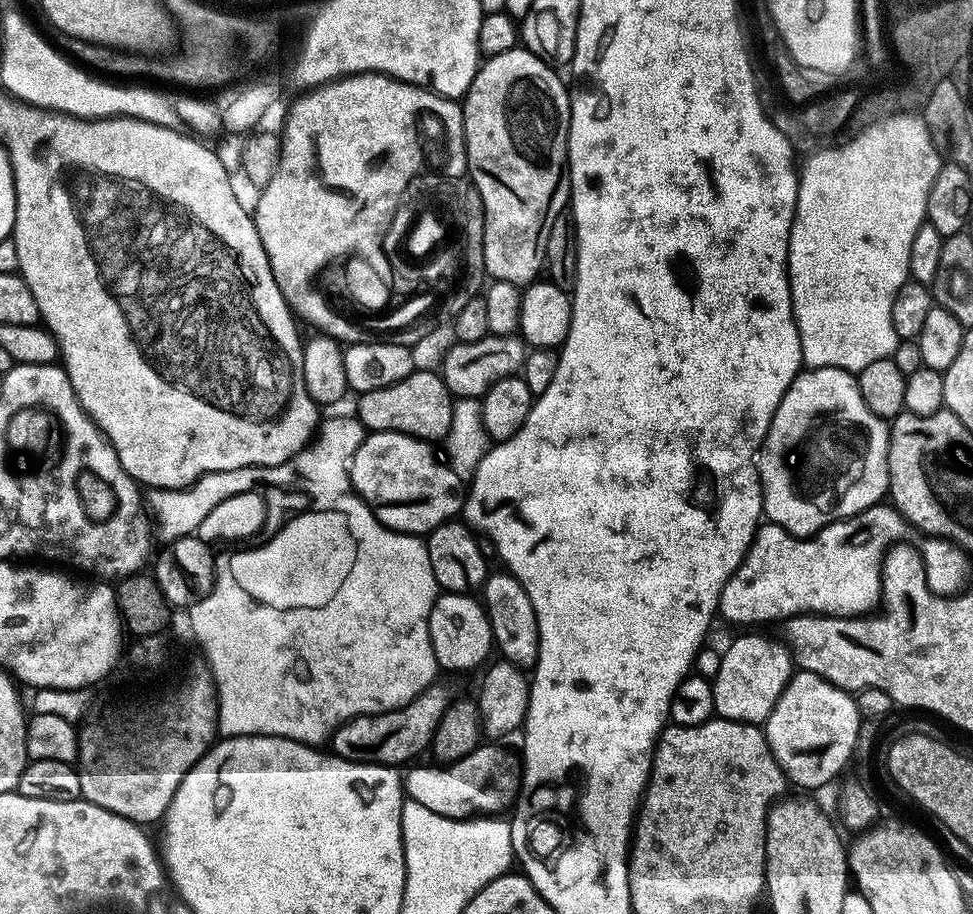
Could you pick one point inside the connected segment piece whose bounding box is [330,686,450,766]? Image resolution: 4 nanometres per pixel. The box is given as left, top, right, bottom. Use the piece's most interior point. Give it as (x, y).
(391, 738)

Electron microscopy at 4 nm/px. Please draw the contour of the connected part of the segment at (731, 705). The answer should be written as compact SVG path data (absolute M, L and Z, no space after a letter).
M740 636L728 649L723 649L720 657L720 665L718 666L718 674L711 677L712 689L714 690L714 706L716 707L715 715L721 720L737 720L743 724L754 724L757 726L763 725L764 721L768 719L768 716L774 710L774 706L778 702L778 698L783 694L784 687L788 685L789 680L794 675L794 655L791 647L783 639L775 640L772 636Z

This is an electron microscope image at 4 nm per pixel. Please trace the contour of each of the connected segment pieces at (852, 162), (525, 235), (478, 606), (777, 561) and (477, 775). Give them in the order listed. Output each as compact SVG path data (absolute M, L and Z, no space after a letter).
M892 120L888 124L874 128L867 135L861 136L850 148L843 151L821 153L813 151L813 156L799 169L798 183L800 189L796 195L796 213L788 239L788 285L792 295L792 318L800 332L804 364L808 368L841 368L853 374L859 374L870 362L887 360L896 349L898 337L894 322L890 322L890 306L898 290L909 283L908 267L910 266L910 246L914 243L914 234L926 223L928 215L928 195L932 183L942 167L941 153L936 151L936 143L925 136L924 128L916 120Z
M517 46L506 50L497 56L489 56L481 63L474 74L474 82L470 82L468 93L462 98L464 110L464 141L466 142L466 154L468 155L468 171L472 185L478 190L484 207L484 257L486 258L486 273L492 280L510 282L517 286L527 286L541 275L545 267L546 246L550 238L550 226L554 226L554 218L558 218L560 212L565 211L570 204L570 184L568 181L568 127L570 126L570 114L572 113L572 101L569 89L564 89L560 81L561 73L551 68L546 62L538 59L533 52L529 52L523 46Z
M444 592L437 595L430 610L428 629L434 658L443 671L445 668L448 672L468 672L480 663L483 665L489 659L488 655L493 655L492 627L483 603L475 595L462 592Z
M884 502L859 512L857 516L849 516L847 520L836 520L807 538L791 536L782 526L771 522L761 523L744 561L722 590L719 615L725 616L732 624L768 624L771 620L783 621L801 614L857 616L871 613L879 605L882 595L884 556L889 548L905 539L903 536L907 532L910 532L908 521L895 507Z
M492 742L481 743L469 756L453 761L449 766L409 767L402 780L405 795L415 804L454 820L469 819L477 814L500 814L515 801L520 790L522 764L512 752L495 748Z

